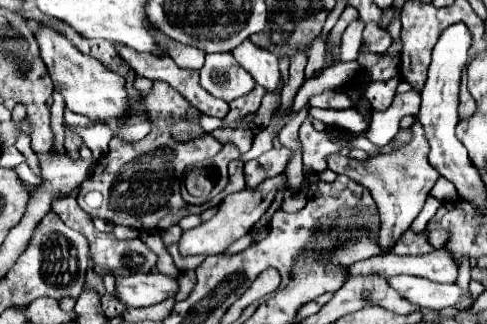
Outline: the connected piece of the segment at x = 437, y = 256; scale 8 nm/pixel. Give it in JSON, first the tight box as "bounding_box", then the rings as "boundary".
{"bounding_box":[349,251,459,283],"boundary":[[[431,251],[425,255],[375,255],[365,261],[357,261],[349,267],[353,275],[415,275],[437,283],[455,283],[459,263],[445,251]]]}

